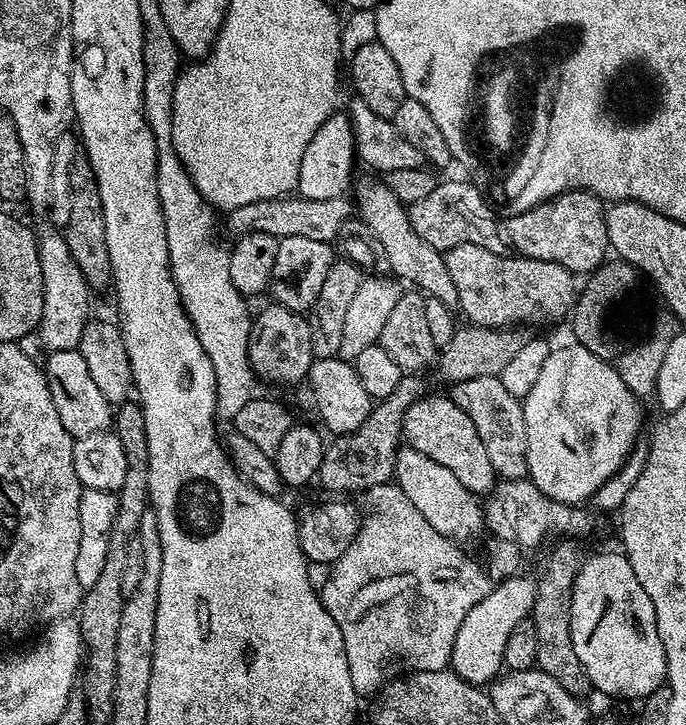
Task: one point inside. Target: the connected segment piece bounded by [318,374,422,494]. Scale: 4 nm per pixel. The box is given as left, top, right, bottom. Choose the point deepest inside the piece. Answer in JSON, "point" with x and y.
{"point":[357,462]}

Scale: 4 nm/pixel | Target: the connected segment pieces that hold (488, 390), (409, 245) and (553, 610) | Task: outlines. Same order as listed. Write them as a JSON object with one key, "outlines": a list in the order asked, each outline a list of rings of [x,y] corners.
{"outlines":[[[[500,377],[470,378],[466,382],[458,382],[451,385],[450,398],[462,410],[466,410],[466,418],[474,422],[474,430],[478,430],[482,446],[486,446],[486,455],[490,457],[490,466],[494,466],[497,477],[500,480],[525,479],[528,475],[528,447],[524,405],[508,393]]],[[[368,180],[365,184],[357,183],[354,188],[354,204],[358,209],[359,219],[382,242],[382,256],[392,267],[391,275],[401,281],[409,280],[425,297],[432,297],[444,303],[448,308],[455,309],[459,305],[458,290],[454,286],[454,278],[450,278],[450,270],[446,270],[446,262],[440,251],[418,238],[414,234],[414,226],[410,226],[410,218],[406,205],[398,202],[388,189],[387,183]]],[[[564,538],[548,556],[544,566],[544,577],[539,577],[536,586],[536,601],[530,613],[530,623],[534,626],[534,634],[538,638],[538,654],[536,655],[536,668],[550,674],[554,682],[562,690],[577,698],[584,698],[587,692],[593,691],[590,678],[578,662],[578,654],[574,654],[574,642],[570,638],[570,606],[572,605],[572,591],[576,575],[584,565],[586,551],[579,539]]]]}

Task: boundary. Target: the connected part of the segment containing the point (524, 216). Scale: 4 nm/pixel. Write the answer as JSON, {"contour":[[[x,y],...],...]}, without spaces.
{"contour":[[[573,190],[545,200],[517,216],[508,216],[502,228],[506,239],[521,256],[554,262],[573,274],[591,274],[605,263],[610,245],[606,234],[605,201],[587,190]]]}

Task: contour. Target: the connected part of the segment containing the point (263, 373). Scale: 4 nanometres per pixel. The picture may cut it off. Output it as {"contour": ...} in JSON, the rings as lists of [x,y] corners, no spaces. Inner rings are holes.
{"contour":[[[275,302],[255,313],[248,339],[248,361],[253,373],[272,384],[296,384],[307,381],[314,359],[312,325],[307,315]]]}

